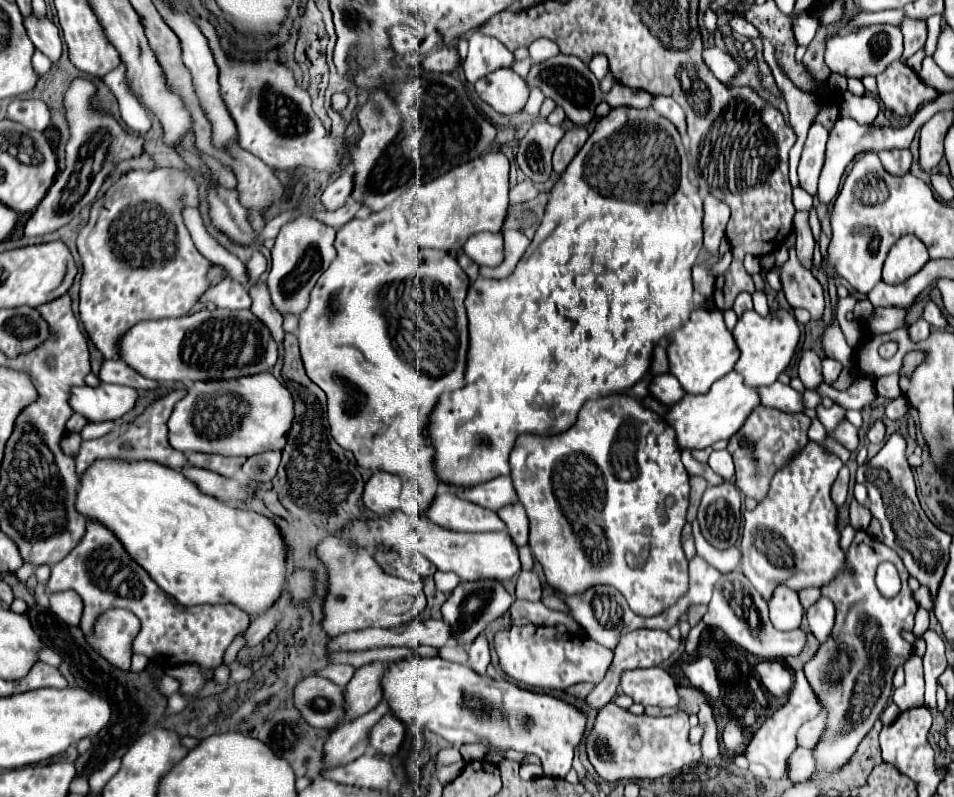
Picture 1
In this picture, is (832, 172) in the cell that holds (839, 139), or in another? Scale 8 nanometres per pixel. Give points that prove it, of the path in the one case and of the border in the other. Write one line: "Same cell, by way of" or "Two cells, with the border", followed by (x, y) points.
Same cell, by way of (839, 156)

